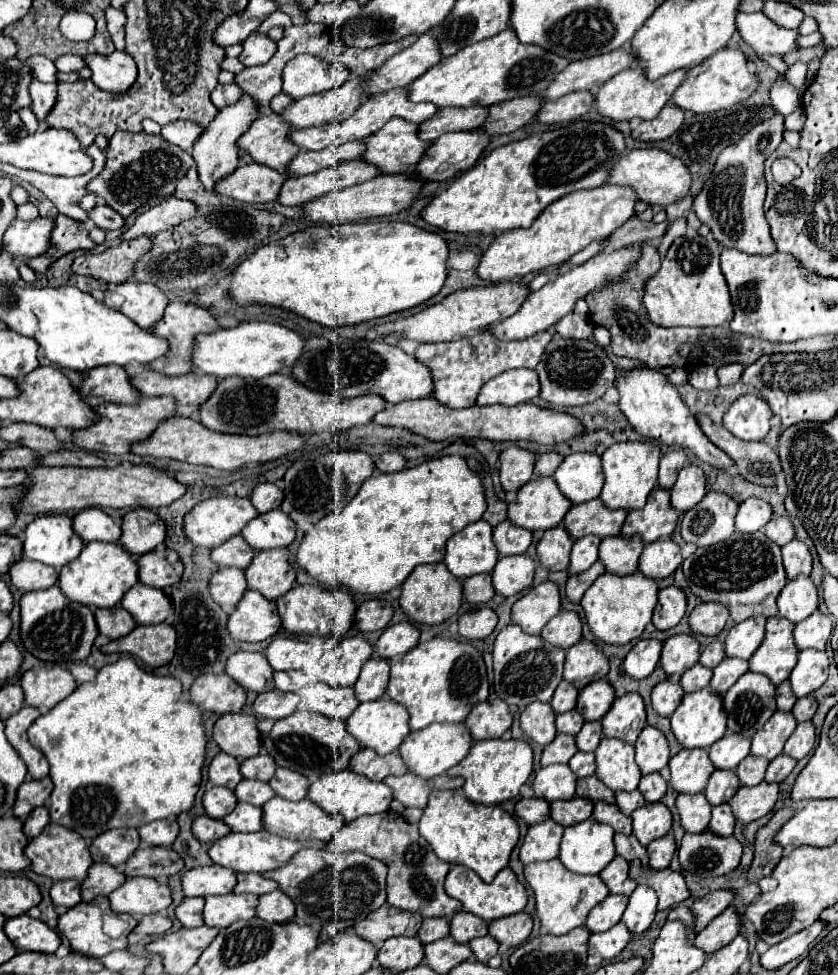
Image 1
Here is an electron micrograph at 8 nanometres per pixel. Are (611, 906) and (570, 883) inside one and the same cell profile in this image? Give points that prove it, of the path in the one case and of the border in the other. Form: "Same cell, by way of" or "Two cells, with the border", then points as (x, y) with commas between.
Two cells, with the border (585, 925), (589, 912), (591, 912), (591, 910), (595, 906), (597, 906), (597, 904), (600, 904), (610, 893)

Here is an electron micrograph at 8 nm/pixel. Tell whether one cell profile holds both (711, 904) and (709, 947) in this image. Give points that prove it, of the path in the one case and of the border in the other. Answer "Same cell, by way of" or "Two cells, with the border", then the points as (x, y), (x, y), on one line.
Two cells, with the border (696, 933), (704, 930), (713, 918), (716, 918), (730, 907)

